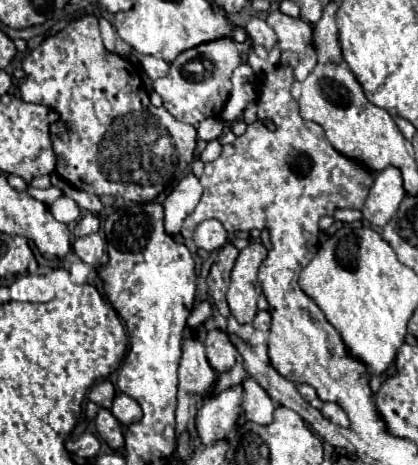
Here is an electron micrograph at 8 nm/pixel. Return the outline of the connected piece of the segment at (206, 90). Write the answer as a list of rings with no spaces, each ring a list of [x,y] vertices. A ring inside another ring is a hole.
[[[218,39],[184,51],[170,65],[170,71],[154,81],[154,91],[162,97],[164,109],[182,123],[198,125],[204,119],[218,119],[232,91],[232,71],[242,63],[238,45],[232,39]]]

